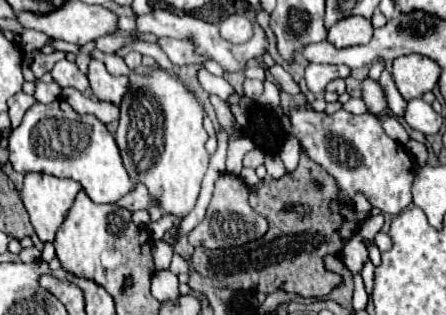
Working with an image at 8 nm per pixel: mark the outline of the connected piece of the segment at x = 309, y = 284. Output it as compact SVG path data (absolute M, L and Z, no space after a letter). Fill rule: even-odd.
M301 151L301 163L293 173L287 173L279 179L271 179L267 185L263 185L257 193L249 195L249 203L251 207L267 219L269 229L261 239L255 239L251 243L245 243L241 247L229 247L229 249L203 249L197 247L195 253L191 255L191 263L197 269L197 273L201 273L203 277L211 279L215 287L227 287L227 289L253 289L253 291L261 291L261 293L273 293L277 289L283 289L287 293L295 293L301 297L317 297L323 299L327 297L337 285L343 283L343 277L339 273L333 273L329 269L325 269L325 255L339 255L343 245L359 231L361 223L365 219L369 219L369 213L359 213L353 209L345 209L347 205L339 201L339 187L335 183L335 179L317 163L313 163L303 151ZM313 181L321 183L321 189L317 189L313 185ZM293 201L301 201L307 203L311 207L311 213L301 219L297 213L285 213L283 205L285 203L293 203Z

